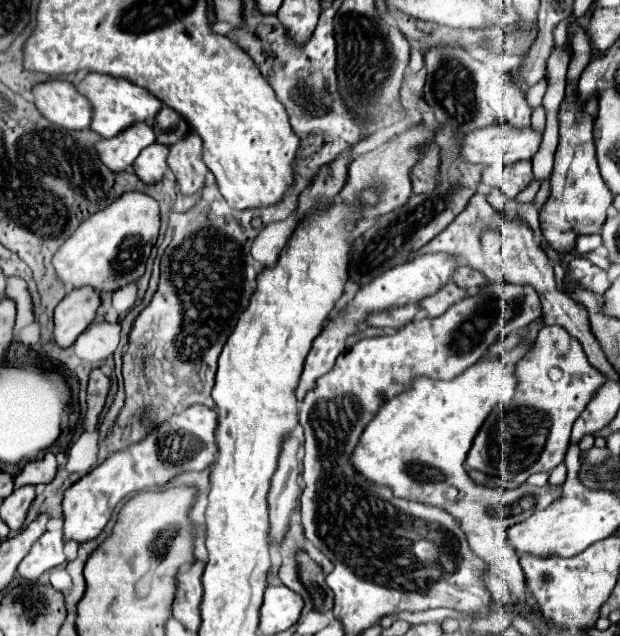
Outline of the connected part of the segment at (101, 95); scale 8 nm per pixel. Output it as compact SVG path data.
M98 72L86 74L86 78L78 84L78 90L84 96L88 96L90 104L94 106L90 128L102 138L112 138L120 134L124 128L132 126L134 122L154 124L154 118L162 108L162 102L156 96L152 96L152 92L148 92L146 88L140 88L138 84L132 84L128 80L112 78L108 74L98 74Z

